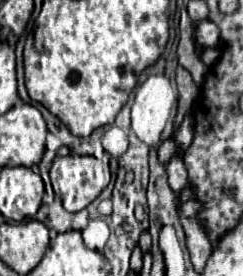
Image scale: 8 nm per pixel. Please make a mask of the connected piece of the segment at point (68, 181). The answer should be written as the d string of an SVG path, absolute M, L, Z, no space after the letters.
M57 156L51 166L51 184L67 212L89 206L110 182L108 165L93 156Z

